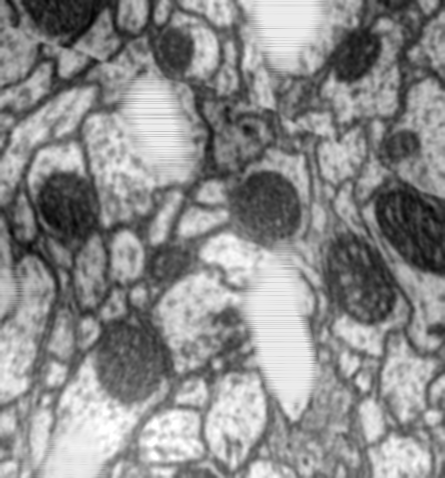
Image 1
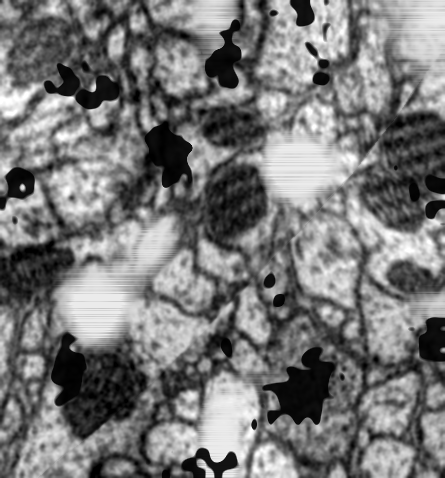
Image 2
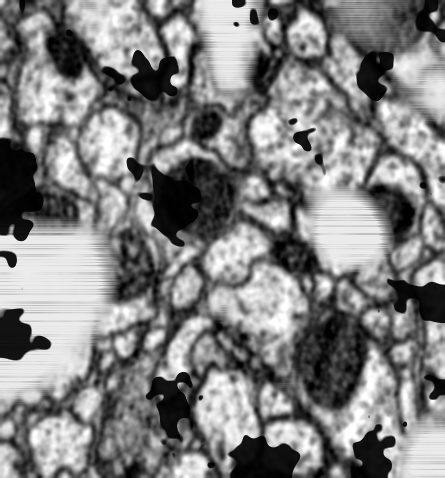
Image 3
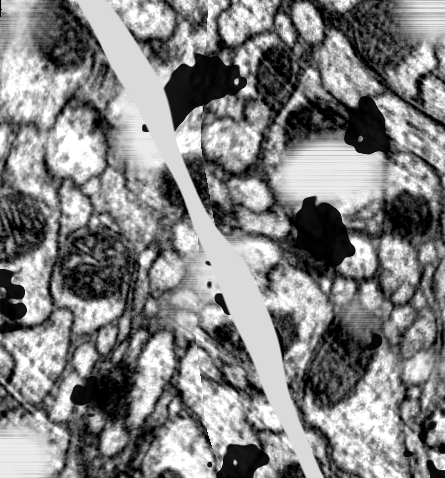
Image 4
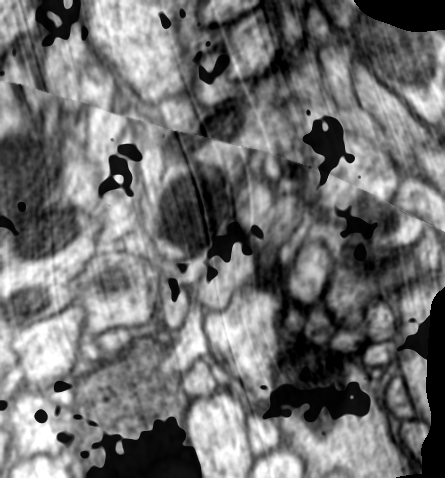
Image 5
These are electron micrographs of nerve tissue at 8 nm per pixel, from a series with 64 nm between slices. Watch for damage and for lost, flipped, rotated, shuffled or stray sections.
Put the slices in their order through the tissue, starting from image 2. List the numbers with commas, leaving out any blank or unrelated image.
2, 5, 3, 1, 4

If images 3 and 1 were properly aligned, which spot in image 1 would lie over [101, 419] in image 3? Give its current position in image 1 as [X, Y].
[356, 436]

